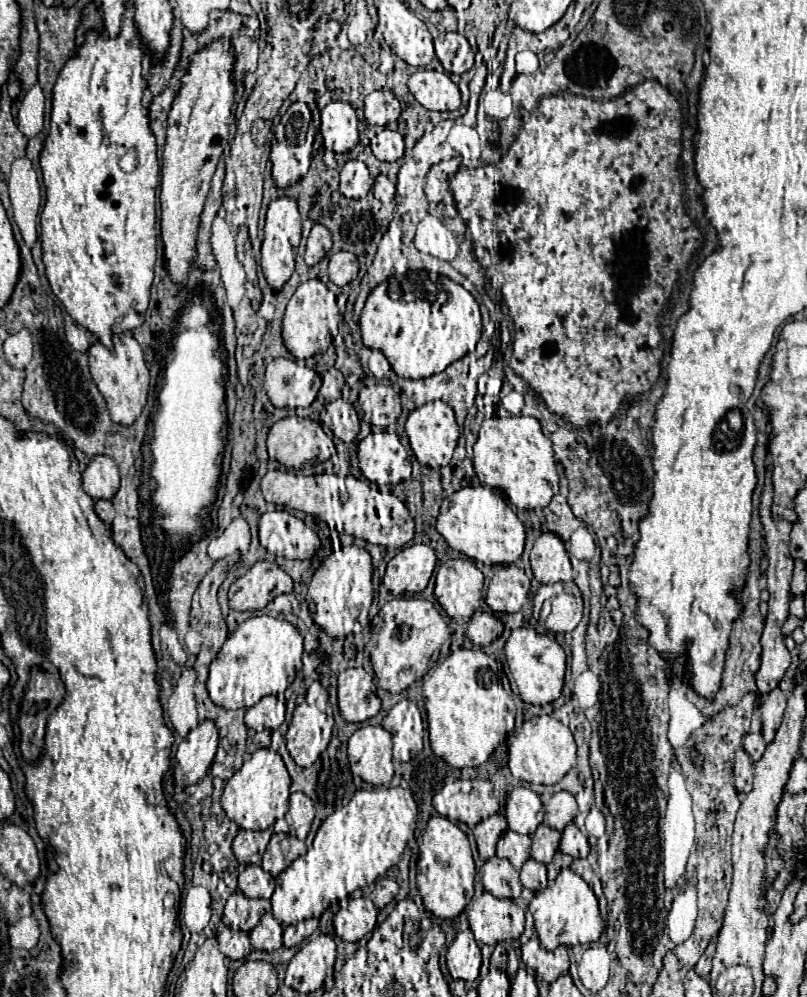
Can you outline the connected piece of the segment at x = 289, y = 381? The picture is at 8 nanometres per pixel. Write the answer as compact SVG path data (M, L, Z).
M276 358L266 366L264 390L276 408L306 408L320 390L320 376L302 363Z

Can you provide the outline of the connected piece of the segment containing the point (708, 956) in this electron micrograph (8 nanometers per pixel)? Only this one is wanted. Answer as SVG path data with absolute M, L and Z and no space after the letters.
M712 938L712 942L708 944L704 956L700 956L698 964L694 966L696 974L700 974L700 978L708 978L710 974L710 968L712 968L712 956L714 956L714 950L716 950L716 938Z

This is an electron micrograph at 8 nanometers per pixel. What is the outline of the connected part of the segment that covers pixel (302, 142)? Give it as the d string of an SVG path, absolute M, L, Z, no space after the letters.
M292 102L290 108L284 112L280 118L280 124L274 130L274 140L272 140L272 152L270 152L270 162L272 162L272 178L276 186L284 188L294 182L298 182L310 166L312 158L312 142L308 138L308 128L312 124L312 114L304 102Z

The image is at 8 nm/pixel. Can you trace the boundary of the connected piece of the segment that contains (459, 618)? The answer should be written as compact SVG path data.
M448 560L436 570L434 594L454 622L466 624L480 606L482 584L484 576L472 560Z

